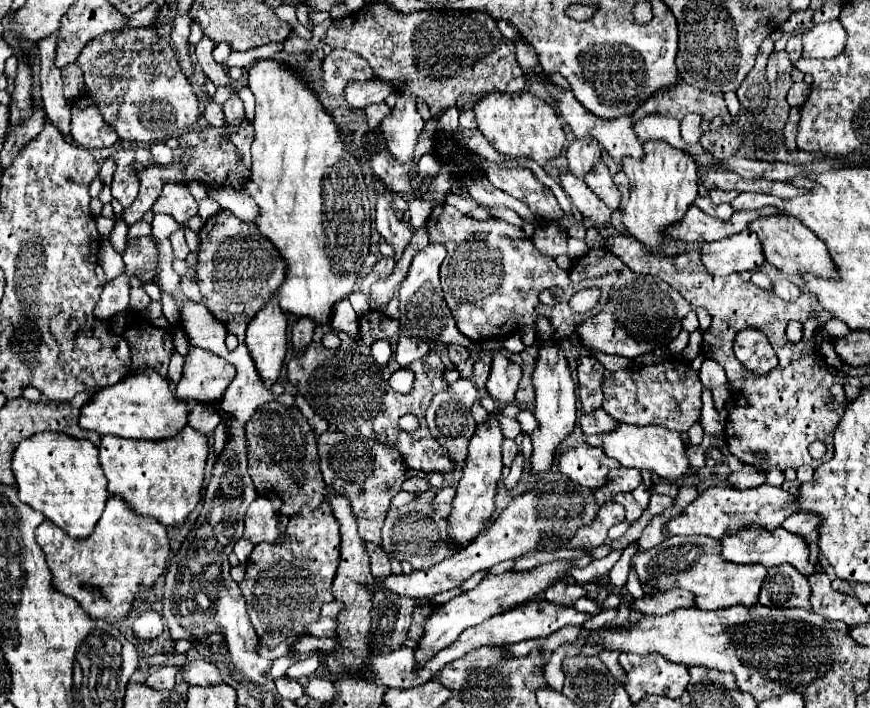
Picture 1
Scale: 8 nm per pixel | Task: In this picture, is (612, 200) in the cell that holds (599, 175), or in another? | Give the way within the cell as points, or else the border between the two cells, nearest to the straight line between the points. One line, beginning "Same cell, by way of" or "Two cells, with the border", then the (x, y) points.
Same cell, by way of (604, 188)

